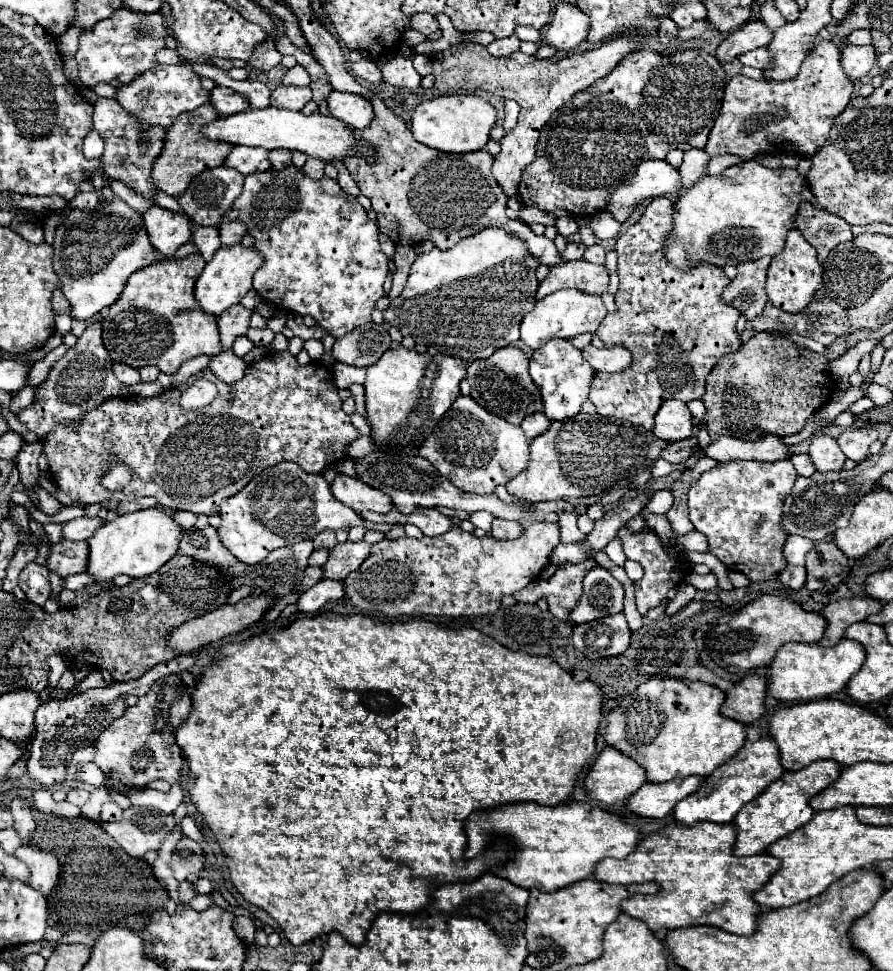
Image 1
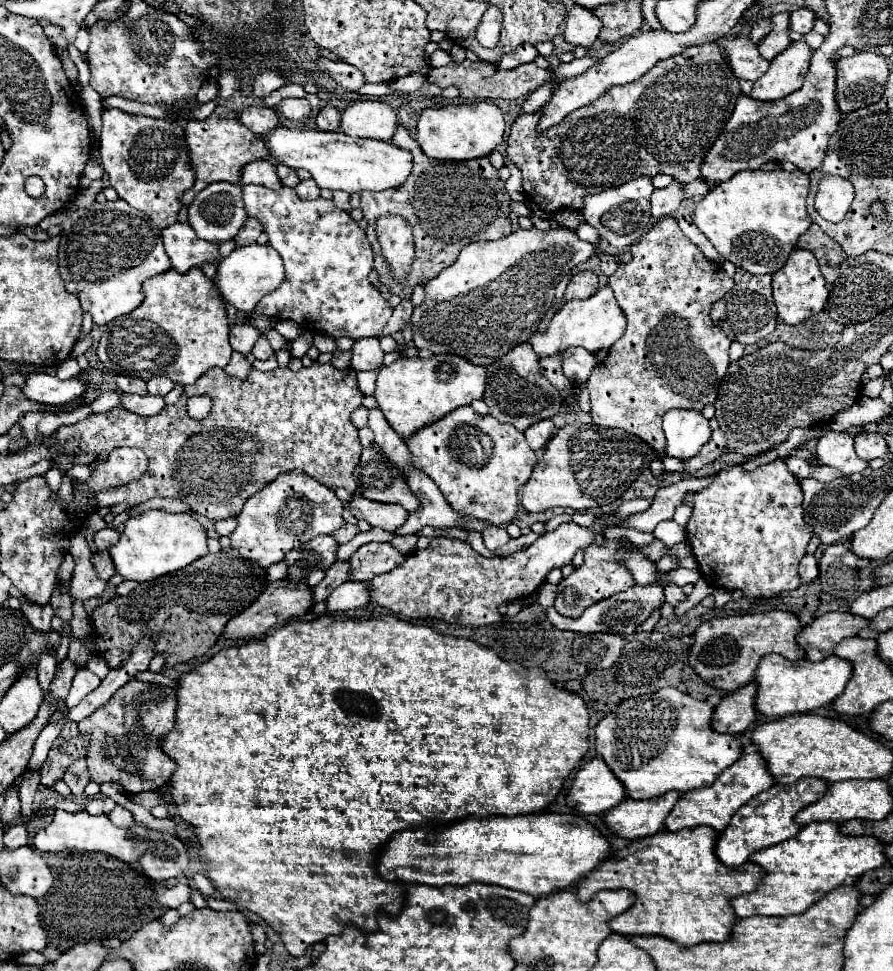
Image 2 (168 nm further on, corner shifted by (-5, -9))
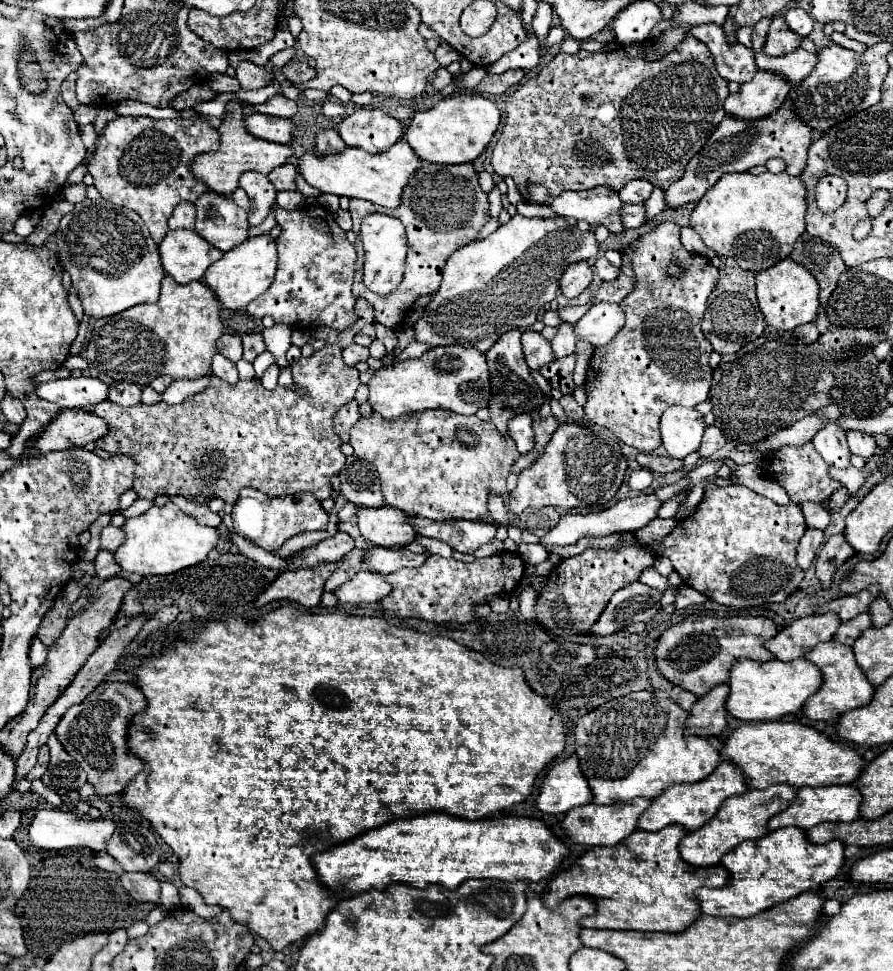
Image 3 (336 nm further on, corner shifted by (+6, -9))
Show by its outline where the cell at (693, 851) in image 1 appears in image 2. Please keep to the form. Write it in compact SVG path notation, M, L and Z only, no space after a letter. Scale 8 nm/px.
M695 827L681 831L659 831L645 839L631 841L625 849L615 851L599 867L595 867L583 881L577 883L575 895L579 901L589 901L597 891L603 889L629 889L635 893L635 903L621 915L609 921L613 933L621 935L663 935L681 945L697 945L705 941L727 941L735 925L735 913L729 905L731 897L751 893L757 889L763 871L755 863L745 863L741 867L727 867L715 857L717 833L711 827Z

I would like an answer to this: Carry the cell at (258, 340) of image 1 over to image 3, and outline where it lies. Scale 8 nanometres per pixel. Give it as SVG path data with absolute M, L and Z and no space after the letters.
M260 333L244 335L242 343L244 343L244 359L250 361L250 363L254 361L256 355L260 355L262 351L266 351L266 345L264 345L264 339L260 337Z

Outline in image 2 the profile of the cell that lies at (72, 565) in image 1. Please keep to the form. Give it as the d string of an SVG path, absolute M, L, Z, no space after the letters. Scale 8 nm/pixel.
M109 551L95 553L95 555L91 557L91 561L93 561L93 567L95 567L95 571L97 571L97 575L99 575L101 579L109 581L109 577L113 577L113 575L115 575L115 563L111 561Z

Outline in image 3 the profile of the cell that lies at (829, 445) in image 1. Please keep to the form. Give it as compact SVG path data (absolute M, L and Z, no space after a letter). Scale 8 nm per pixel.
M832 423L828 427L822 427L814 435L812 445L828 465L834 465L838 469L852 467L852 463L850 463L852 453L850 453L848 443L846 443L846 433L840 427L836 427Z

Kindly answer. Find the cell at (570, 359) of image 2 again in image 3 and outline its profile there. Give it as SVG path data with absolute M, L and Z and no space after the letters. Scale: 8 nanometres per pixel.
M526 329L522 333L522 347L524 347L526 363L528 363L528 367L532 367L532 371L540 371L544 365L556 361L550 341L544 339L538 331Z

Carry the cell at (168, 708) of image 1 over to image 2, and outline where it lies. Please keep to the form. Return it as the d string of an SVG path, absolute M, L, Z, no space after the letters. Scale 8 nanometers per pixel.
M129 681L91 717L79 721L79 733L89 737L87 767L91 781L119 783L127 793L163 787L175 771L175 761L161 751L161 739L175 725L175 689L159 683Z

